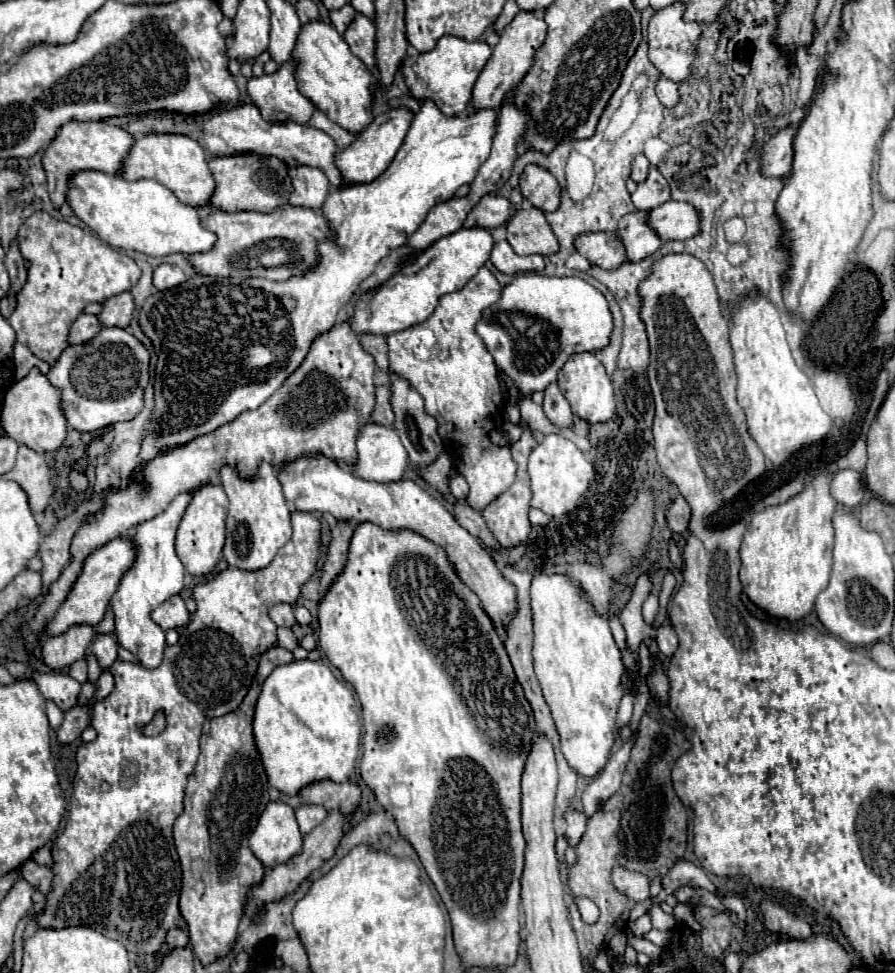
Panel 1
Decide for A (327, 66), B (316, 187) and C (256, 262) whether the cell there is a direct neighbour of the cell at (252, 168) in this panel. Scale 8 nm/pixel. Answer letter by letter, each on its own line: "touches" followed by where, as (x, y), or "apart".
A: apart
B: touches (291, 184)
C: touches (250, 209)

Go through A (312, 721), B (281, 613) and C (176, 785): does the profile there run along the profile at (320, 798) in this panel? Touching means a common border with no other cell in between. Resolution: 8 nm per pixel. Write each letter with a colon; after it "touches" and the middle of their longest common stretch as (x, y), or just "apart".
A: touches (314, 781)
B: apart
C: apart

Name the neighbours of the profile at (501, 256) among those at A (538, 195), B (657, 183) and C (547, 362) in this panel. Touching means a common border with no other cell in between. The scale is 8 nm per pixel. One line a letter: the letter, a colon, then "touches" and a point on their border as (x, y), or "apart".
A: apart
B: apart
C: touches (528, 271)

